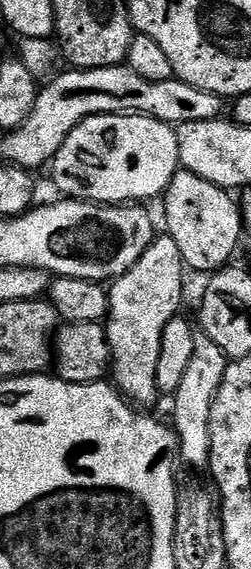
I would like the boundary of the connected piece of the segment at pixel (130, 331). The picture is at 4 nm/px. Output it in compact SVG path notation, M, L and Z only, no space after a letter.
M158 236L128 272L114 279L108 290L110 313L106 315L104 325L110 345L112 382L123 398L139 407L150 406L154 398L159 397L156 364L160 362L164 328L179 317L181 311L178 309L182 306L182 270L184 263L176 240Z

